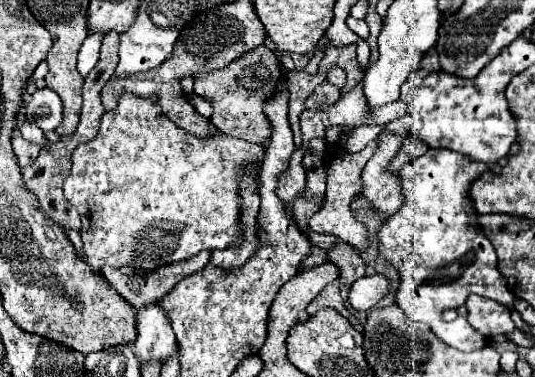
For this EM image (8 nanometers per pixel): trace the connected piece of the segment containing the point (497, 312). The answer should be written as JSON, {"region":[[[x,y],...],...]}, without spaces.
{"region":[[[470,295],[466,299],[466,309],[468,309],[468,323],[484,337],[496,337],[500,333],[508,335],[514,331],[514,321],[512,321],[512,307],[480,297],[480,295]]]}

